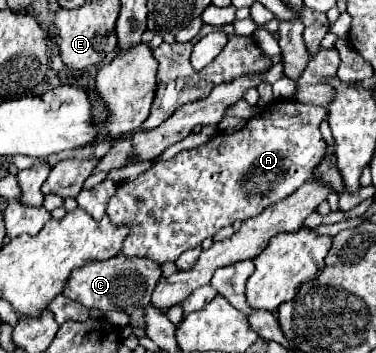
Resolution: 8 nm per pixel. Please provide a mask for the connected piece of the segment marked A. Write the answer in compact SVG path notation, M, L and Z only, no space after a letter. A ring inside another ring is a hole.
M275 101L267 109L253 117L249 125L235 133L219 131L207 143L177 153L169 161L157 161L149 171L141 173L131 183L121 183L117 193L109 199L107 215L113 225L129 227L129 235L123 241L123 253L127 257L147 257L163 265L177 261L177 257L193 247L199 247L203 239L213 237L219 229L259 215L265 207L285 199L305 181L313 177L313 169L327 153L327 143L321 137L319 123L327 115L327 109L319 105L303 105L297 101Z

